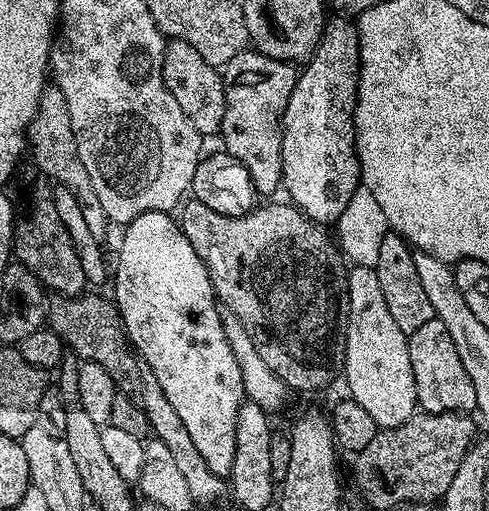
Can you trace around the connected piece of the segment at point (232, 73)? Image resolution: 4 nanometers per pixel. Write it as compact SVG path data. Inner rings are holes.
M256 50L235 54L235 58L223 66L225 109L219 140L225 143L222 144L224 151L247 166L247 174L251 174L251 182L261 198L272 197L269 195L283 184L281 119L287 102L291 102L291 90L295 90L298 75L298 69L290 61L276 60Z

